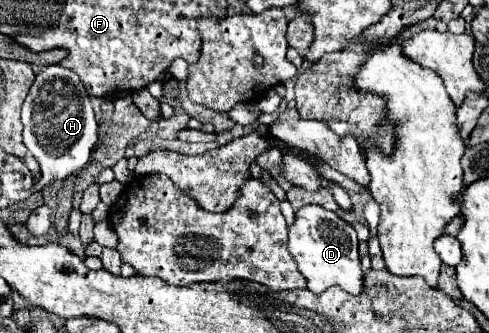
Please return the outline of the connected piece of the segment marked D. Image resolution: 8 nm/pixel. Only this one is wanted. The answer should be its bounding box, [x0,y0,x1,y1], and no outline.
[288,204,362,294]

